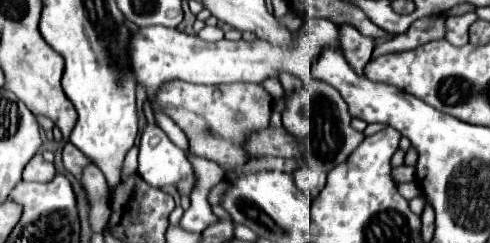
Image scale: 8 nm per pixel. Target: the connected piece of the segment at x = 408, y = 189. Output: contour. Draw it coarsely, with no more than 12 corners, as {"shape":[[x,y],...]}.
{"shape":[[416,181],[398,184],[406,200],[420,196]]}

